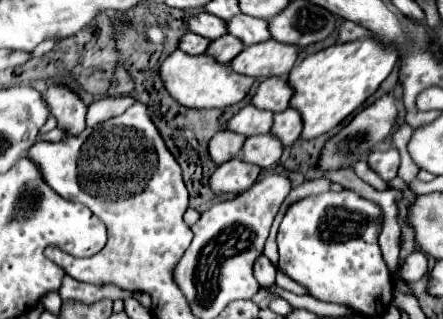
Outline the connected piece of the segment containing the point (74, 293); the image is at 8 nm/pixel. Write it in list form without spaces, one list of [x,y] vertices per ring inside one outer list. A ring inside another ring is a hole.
[[[71,276],[63,278],[59,294],[63,300],[81,300],[81,302],[95,302],[101,298],[117,300],[132,297],[132,292],[122,290],[113,284],[87,284],[87,282],[79,282]]]

